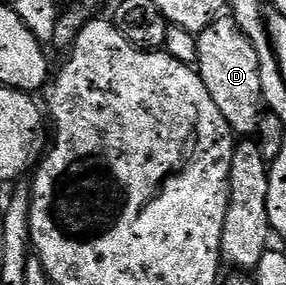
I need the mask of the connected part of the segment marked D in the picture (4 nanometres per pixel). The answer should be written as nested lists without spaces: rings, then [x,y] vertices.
[[[218,18],[210,22],[202,32],[196,33],[197,49],[199,50],[199,58],[195,65],[197,72],[203,78],[203,86],[207,86],[207,94],[211,94],[211,102],[215,102],[215,106],[219,108],[219,114],[223,114],[223,118],[229,123],[230,132],[241,138],[249,138],[254,134],[253,131],[261,124],[261,108],[263,112],[263,101],[261,99],[261,83],[259,82],[259,54],[255,54],[255,46],[247,38],[247,34],[243,34],[243,30],[232,20],[232,18]]]

